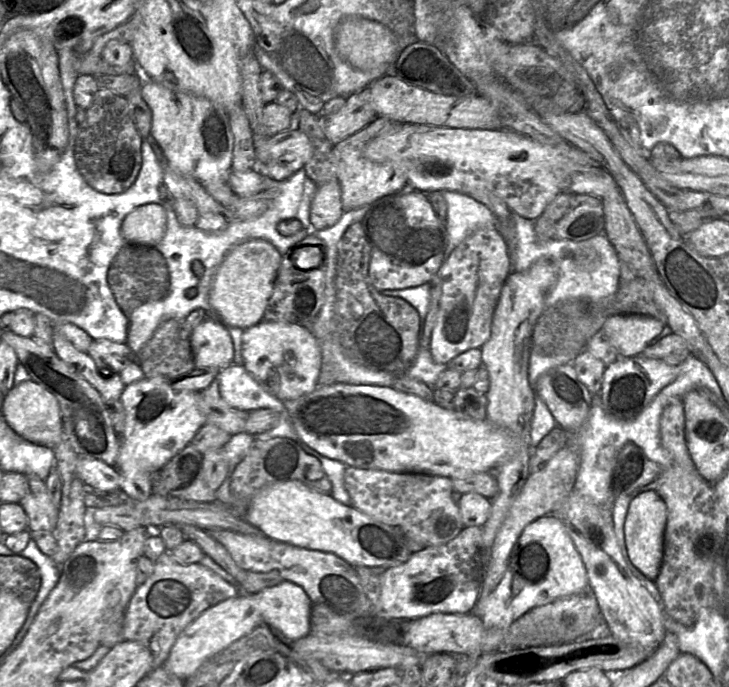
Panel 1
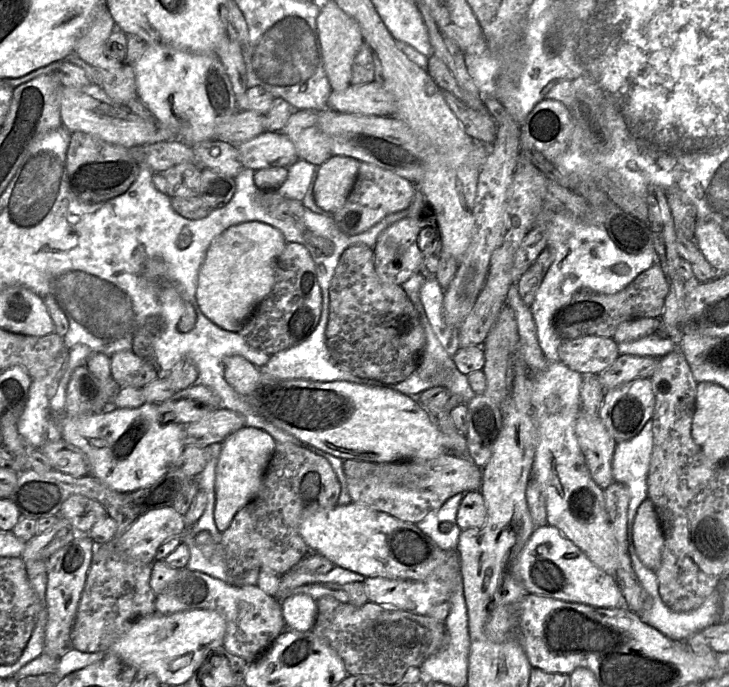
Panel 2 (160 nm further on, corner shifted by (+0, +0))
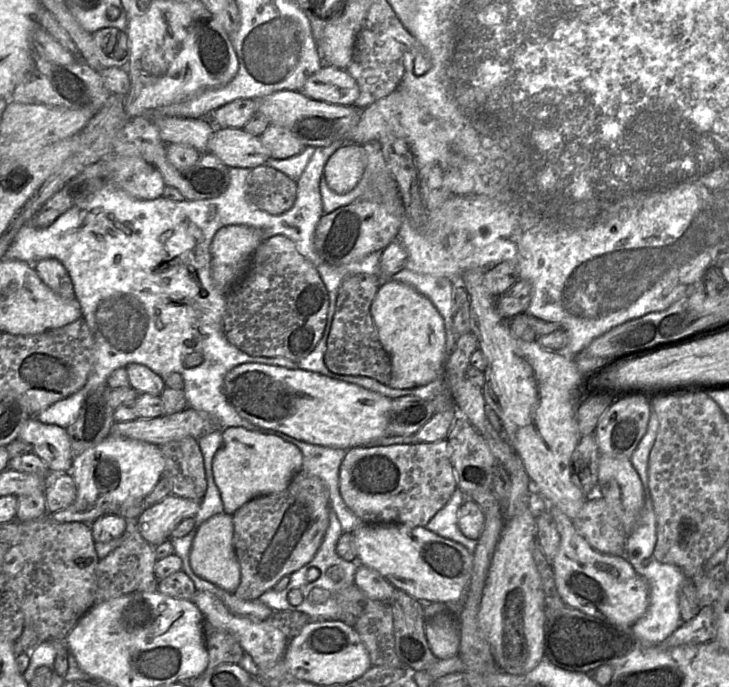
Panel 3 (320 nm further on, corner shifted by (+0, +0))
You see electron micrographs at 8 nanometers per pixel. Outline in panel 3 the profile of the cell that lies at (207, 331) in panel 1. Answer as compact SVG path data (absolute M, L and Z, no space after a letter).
M243 363L225 376L224 393L249 422L310 444L348 450L387 436L391 398L317 372Z

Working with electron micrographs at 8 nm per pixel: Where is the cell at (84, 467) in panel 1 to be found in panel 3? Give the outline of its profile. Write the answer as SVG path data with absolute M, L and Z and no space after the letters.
M30 416L18 439L32 447L32 452L46 463L50 473L70 472L74 456L65 428L42 423Z

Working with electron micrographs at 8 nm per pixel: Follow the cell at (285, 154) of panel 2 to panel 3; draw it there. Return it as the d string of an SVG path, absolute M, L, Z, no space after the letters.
M227 127L214 129L206 153L215 155L228 167L248 169L264 165L271 158L260 137Z

